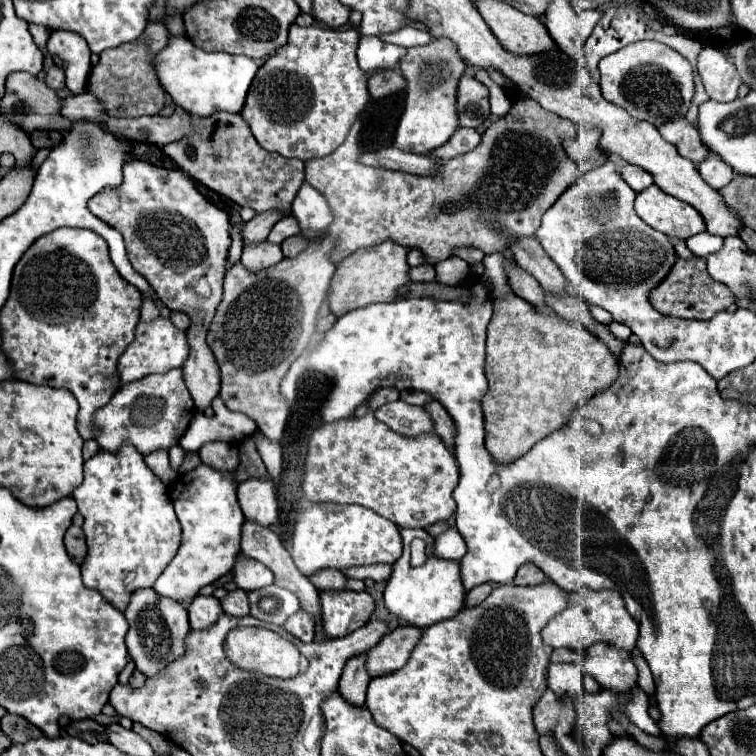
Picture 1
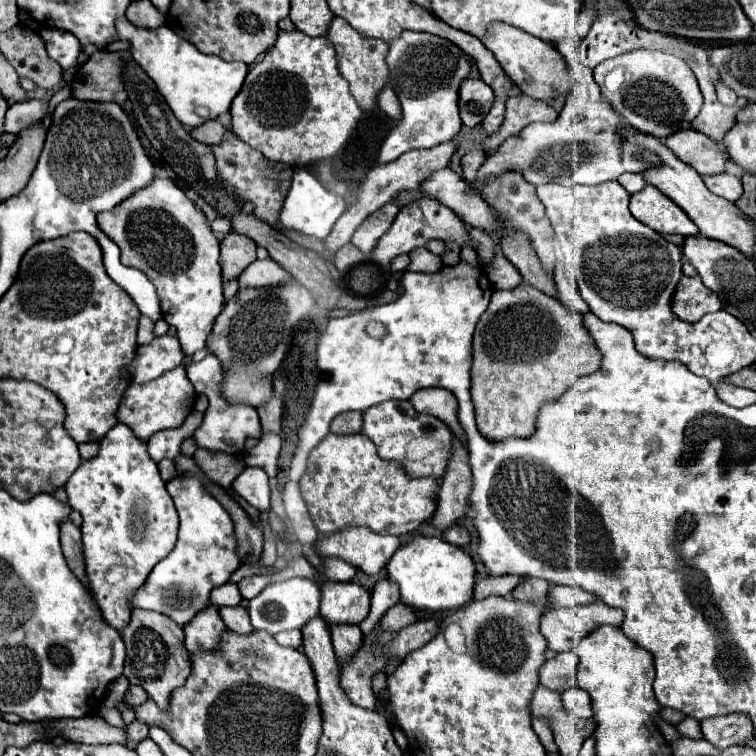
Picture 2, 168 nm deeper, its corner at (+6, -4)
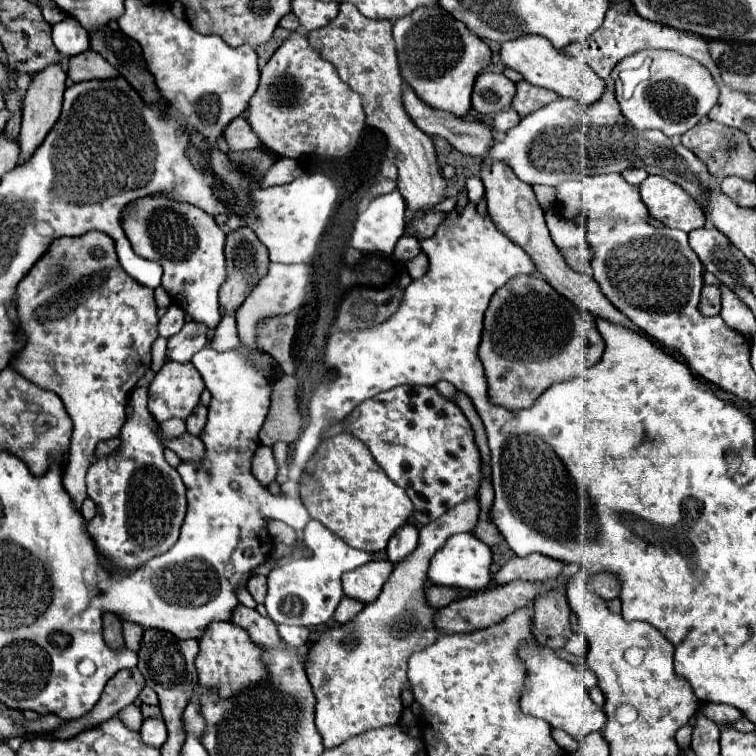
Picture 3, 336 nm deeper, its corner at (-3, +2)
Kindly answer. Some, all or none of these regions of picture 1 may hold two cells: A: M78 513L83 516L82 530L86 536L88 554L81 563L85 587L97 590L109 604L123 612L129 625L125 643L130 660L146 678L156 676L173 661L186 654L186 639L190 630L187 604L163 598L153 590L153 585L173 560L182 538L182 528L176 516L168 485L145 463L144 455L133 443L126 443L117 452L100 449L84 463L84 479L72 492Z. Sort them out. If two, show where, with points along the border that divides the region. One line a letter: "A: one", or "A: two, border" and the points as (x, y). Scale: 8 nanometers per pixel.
A: two, border (152, 587), (137, 589), (130, 596), (124, 613)

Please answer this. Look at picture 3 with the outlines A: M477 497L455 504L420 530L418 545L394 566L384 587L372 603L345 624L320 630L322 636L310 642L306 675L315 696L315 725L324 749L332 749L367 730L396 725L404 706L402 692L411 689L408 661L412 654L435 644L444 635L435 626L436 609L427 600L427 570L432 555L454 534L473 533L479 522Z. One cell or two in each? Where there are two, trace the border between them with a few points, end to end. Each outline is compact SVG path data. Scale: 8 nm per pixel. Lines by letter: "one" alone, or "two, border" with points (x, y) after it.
A: one

